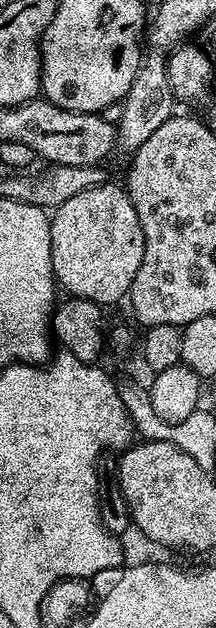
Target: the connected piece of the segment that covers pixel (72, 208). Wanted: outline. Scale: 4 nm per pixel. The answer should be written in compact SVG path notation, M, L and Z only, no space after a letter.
M105 182L82 190L57 206L50 216L52 275L56 277L57 285L63 291L65 288L69 297L86 298L101 306L116 304L131 293L134 274L138 274L138 266L142 266L144 253L144 235L138 222L138 210L134 210L134 202L130 202L127 191L116 184Z

